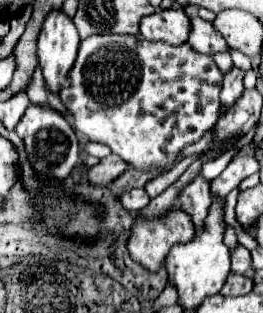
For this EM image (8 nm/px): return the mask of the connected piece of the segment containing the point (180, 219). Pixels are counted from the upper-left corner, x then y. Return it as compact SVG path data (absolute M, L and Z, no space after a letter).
M174 206L158 220L136 220L128 240L128 252L132 260L144 266L148 272L158 272L170 248L174 244L188 244L194 234L196 230L190 216L186 216L182 208Z

